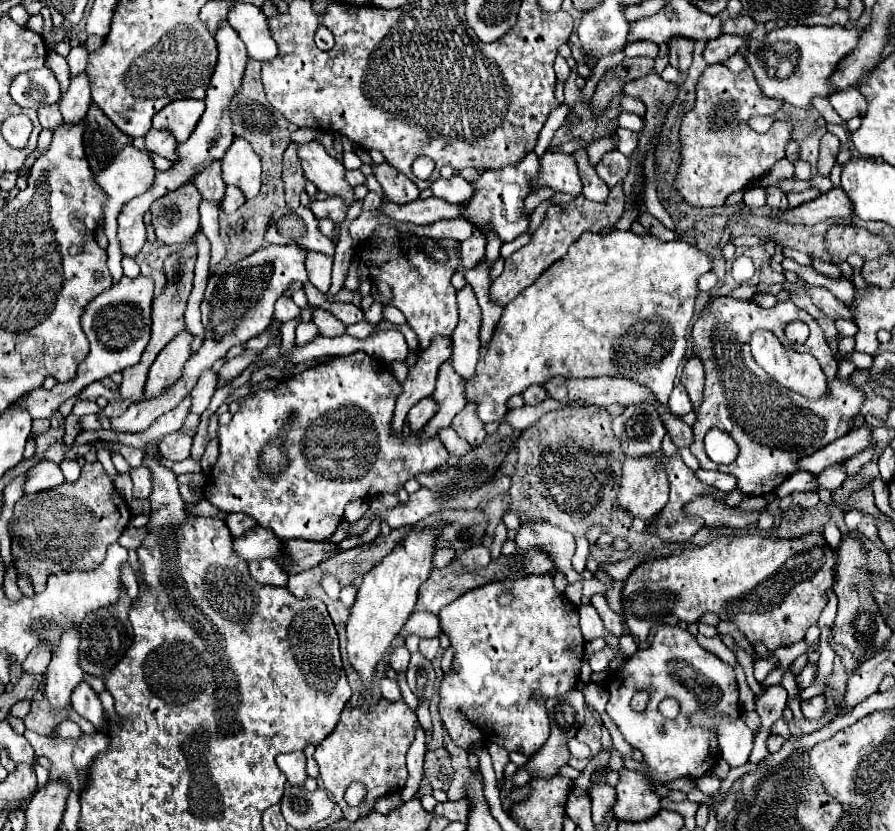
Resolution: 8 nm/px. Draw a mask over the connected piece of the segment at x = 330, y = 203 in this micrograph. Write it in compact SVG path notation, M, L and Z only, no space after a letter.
M327 198L327 200L315 200L311 204L311 212L317 218L329 218L333 222L343 222L345 214L347 214L347 206L343 206L343 202L339 202L339 198Z

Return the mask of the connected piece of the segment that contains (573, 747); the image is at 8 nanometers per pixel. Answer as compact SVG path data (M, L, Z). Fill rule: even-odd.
M571 738L569 740L569 752L575 756L575 758L587 758L589 756L589 746L587 744L583 744L583 742L579 742L577 738Z

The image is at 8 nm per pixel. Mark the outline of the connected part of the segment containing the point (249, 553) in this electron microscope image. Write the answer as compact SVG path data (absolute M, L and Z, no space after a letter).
M263 526L251 528L241 536L233 538L235 554L245 562L261 562L265 558L275 560L283 570L287 570L289 562L285 558L285 542L275 536L273 530Z

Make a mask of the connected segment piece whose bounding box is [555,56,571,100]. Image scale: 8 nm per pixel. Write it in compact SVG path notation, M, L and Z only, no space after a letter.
M557 56L555 58L555 74L557 74L557 98L563 100L563 82L569 78L569 72L571 68L567 66L567 60Z

